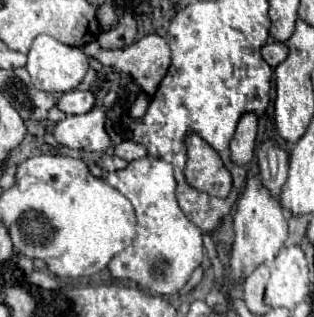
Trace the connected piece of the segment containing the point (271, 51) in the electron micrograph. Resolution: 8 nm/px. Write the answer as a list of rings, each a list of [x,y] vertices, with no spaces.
[[[273,42],[273,44],[263,44],[261,46],[261,58],[269,64],[269,66],[277,66],[277,64],[281,64],[285,58],[287,58],[287,50],[285,50],[285,46],[281,44],[281,42]]]

